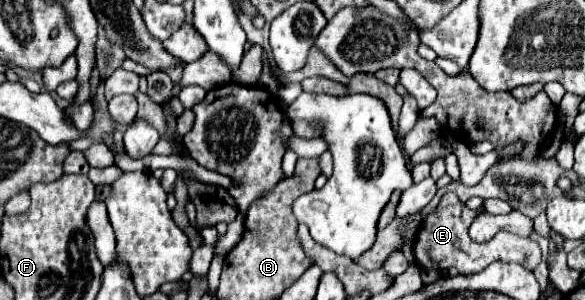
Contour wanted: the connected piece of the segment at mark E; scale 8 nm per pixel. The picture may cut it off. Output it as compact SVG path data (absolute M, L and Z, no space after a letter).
M446 193L442 197L438 209L422 221L416 241L418 241L418 247L422 247L428 253L434 267L438 267L442 271L456 269L462 275L480 273L494 261L518 263L518 265L524 265L526 269L532 269L532 271L536 269L536 265L542 259L542 251L536 241L532 241L528 237L518 237L512 233L500 233L494 239L490 239L488 243L476 243L468 237L468 225L474 215L476 215L476 211L470 211L464 203L460 203L454 193Z

